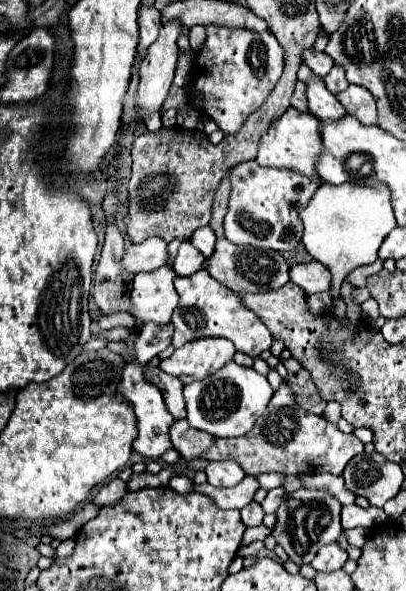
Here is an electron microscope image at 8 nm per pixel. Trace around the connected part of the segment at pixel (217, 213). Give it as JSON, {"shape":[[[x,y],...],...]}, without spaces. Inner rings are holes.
{"shape":[[[230,172],[222,178],[222,182],[218,184],[218,190],[214,194],[214,204],[212,204],[212,220],[210,220],[210,228],[216,234],[216,248],[212,258],[206,262],[208,264],[208,272],[212,278],[216,278],[220,284],[224,284],[228,290],[232,290],[234,294],[244,294],[244,292],[268,292],[268,290],[278,290],[288,282],[288,268],[286,268],[286,260],[280,252],[272,252],[272,250],[260,250],[260,248],[248,248],[248,246],[234,246],[232,242],[228,242],[228,238],[224,236],[224,216],[228,210],[228,196],[230,196]]]}

